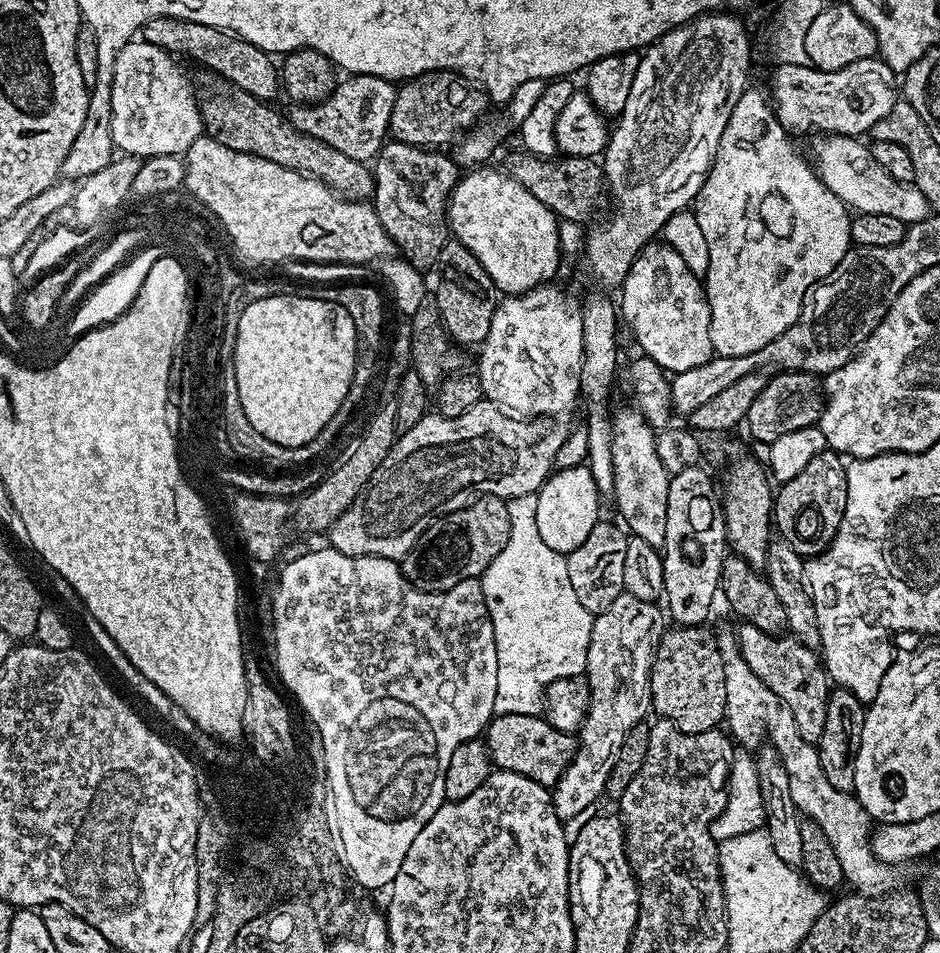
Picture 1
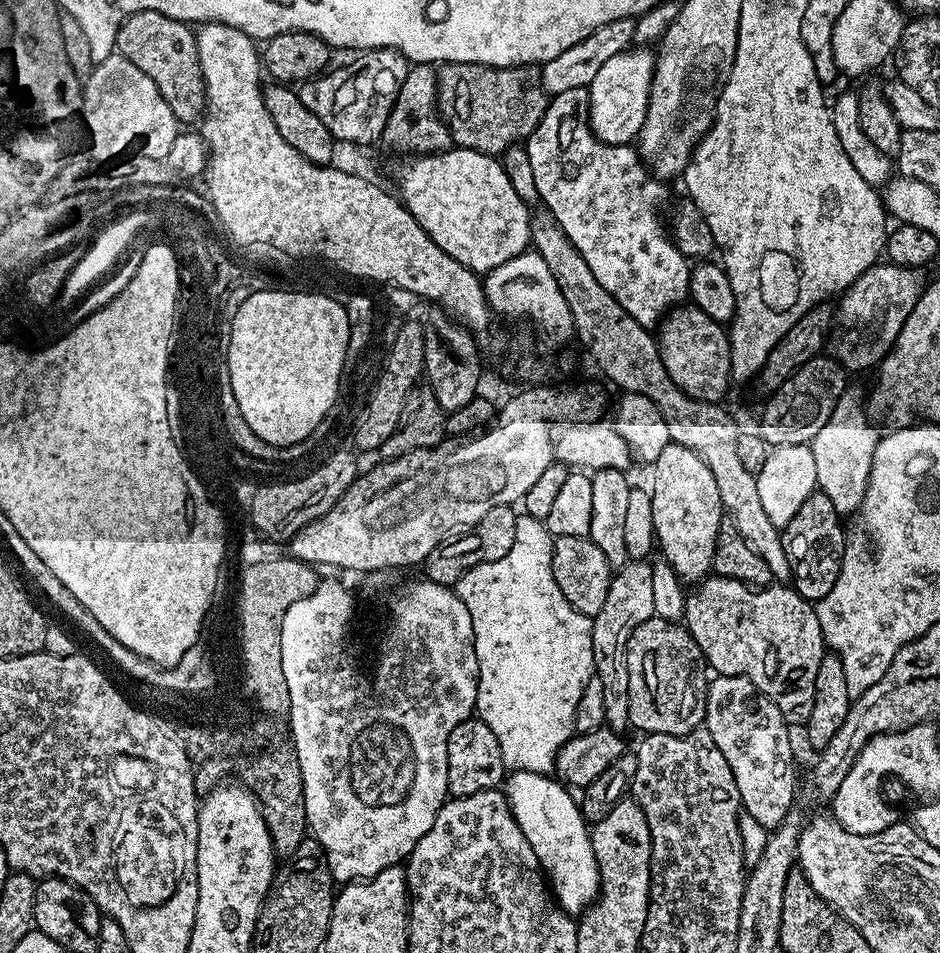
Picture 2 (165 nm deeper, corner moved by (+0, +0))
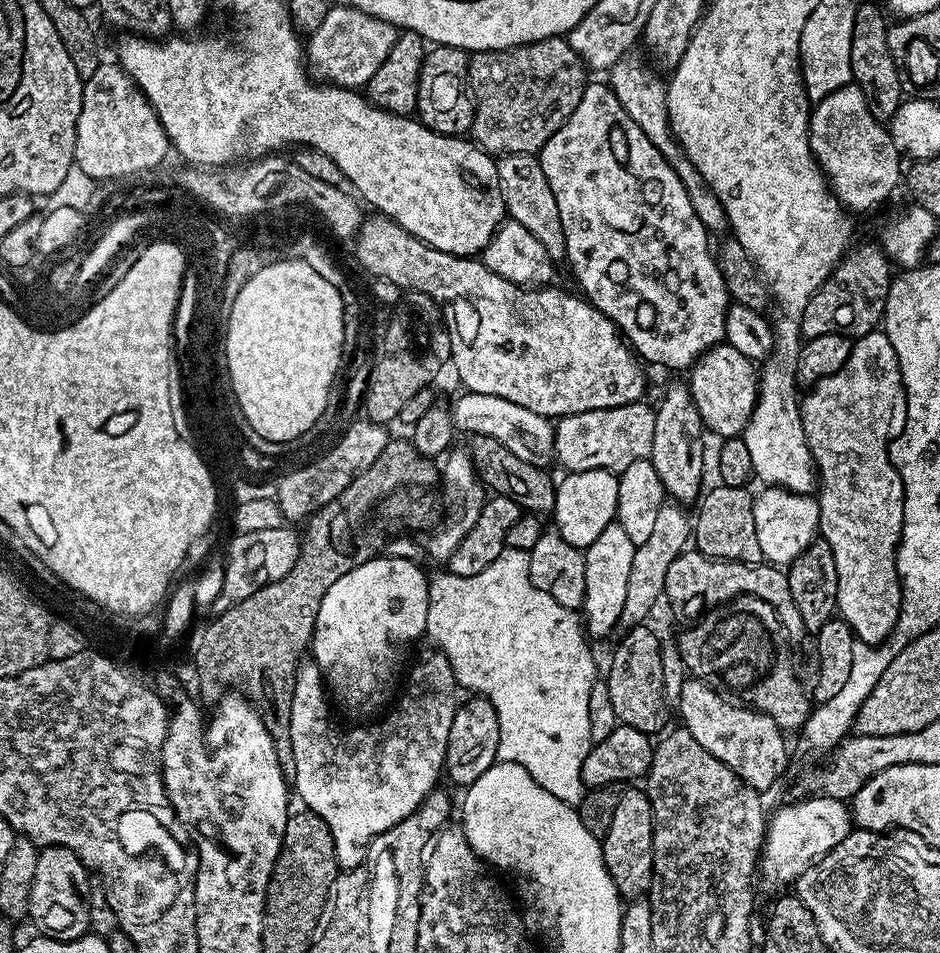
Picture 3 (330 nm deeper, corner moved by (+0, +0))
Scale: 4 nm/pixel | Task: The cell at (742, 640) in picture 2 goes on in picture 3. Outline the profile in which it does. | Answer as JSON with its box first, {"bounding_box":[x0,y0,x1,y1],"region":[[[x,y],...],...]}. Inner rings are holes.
{"bounding_box":[664,550,804,629],"region":[[[685,550],[678,558],[674,558],[674,562],[670,562],[666,570],[664,596],[666,604],[668,600],[669,606],[672,607],[673,614],[688,620],[684,622],[695,621],[705,611],[704,600],[708,606],[715,606],[733,600],[736,596],[757,596],[773,606],[785,604],[785,608],[782,608],[782,616],[789,629],[804,628],[802,618],[791,604],[792,595],[787,571],[783,567],[767,562],[743,564],[737,560],[715,560],[703,556],[701,552]]]}

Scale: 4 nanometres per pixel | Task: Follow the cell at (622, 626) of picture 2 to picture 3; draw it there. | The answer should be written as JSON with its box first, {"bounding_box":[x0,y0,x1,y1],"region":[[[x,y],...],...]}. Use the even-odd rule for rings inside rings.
{"bounding_box":[619,502,694,629],"region":[[[665,502],[658,510],[658,519],[654,522],[654,531],[650,534],[650,538],[646,538],[646,542],[635,545],[636,553],[631,563],[626,602],[619,621],[625,629],[643,625],[647,621],[644,619],[651,614],[652,607],[659,600],[661,603],[666,586],[666,570],[670,566],[670,562],[674,562],[674,558],[678,558],[680,553],[689,547],[693,532],[694,528],[690,523],[689,513],[687,516],[678,505]]]}

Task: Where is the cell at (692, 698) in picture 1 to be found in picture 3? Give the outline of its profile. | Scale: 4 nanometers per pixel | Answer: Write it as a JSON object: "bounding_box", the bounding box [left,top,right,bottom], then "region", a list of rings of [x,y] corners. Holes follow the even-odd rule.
{"bounding_box":[606,626,670,734],"region":[[[648,626],[629,628],[623,634],[625,636],[613,650],[612,661],[608,664],[606,683],[610,690],[610,703],[614,705],[614,714],[620,724],[649,734],[659,733],[659,728],[670,715],[670,709],[664,701],[661,637],[655,636]]]}

